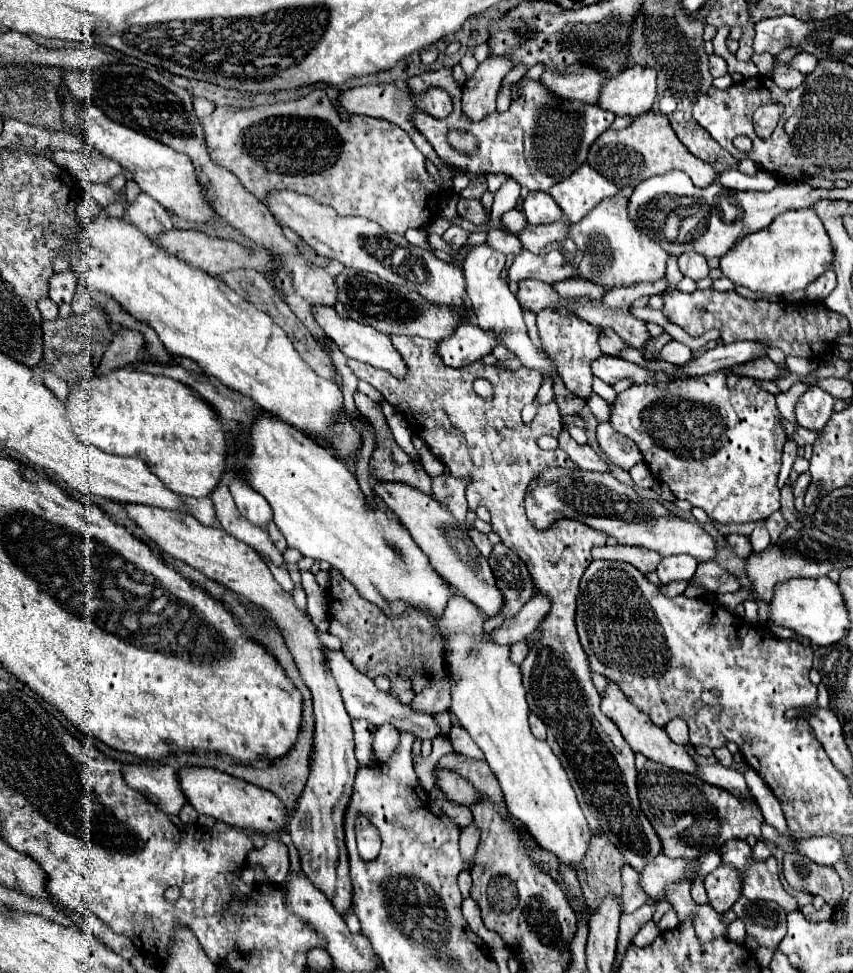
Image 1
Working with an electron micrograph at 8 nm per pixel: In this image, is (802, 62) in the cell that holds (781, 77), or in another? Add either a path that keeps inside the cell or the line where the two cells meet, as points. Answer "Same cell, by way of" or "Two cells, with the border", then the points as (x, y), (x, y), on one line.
Two cells, with the border (801, 51), (794, 56), (790, 64), (798, 72), (805, 75)

